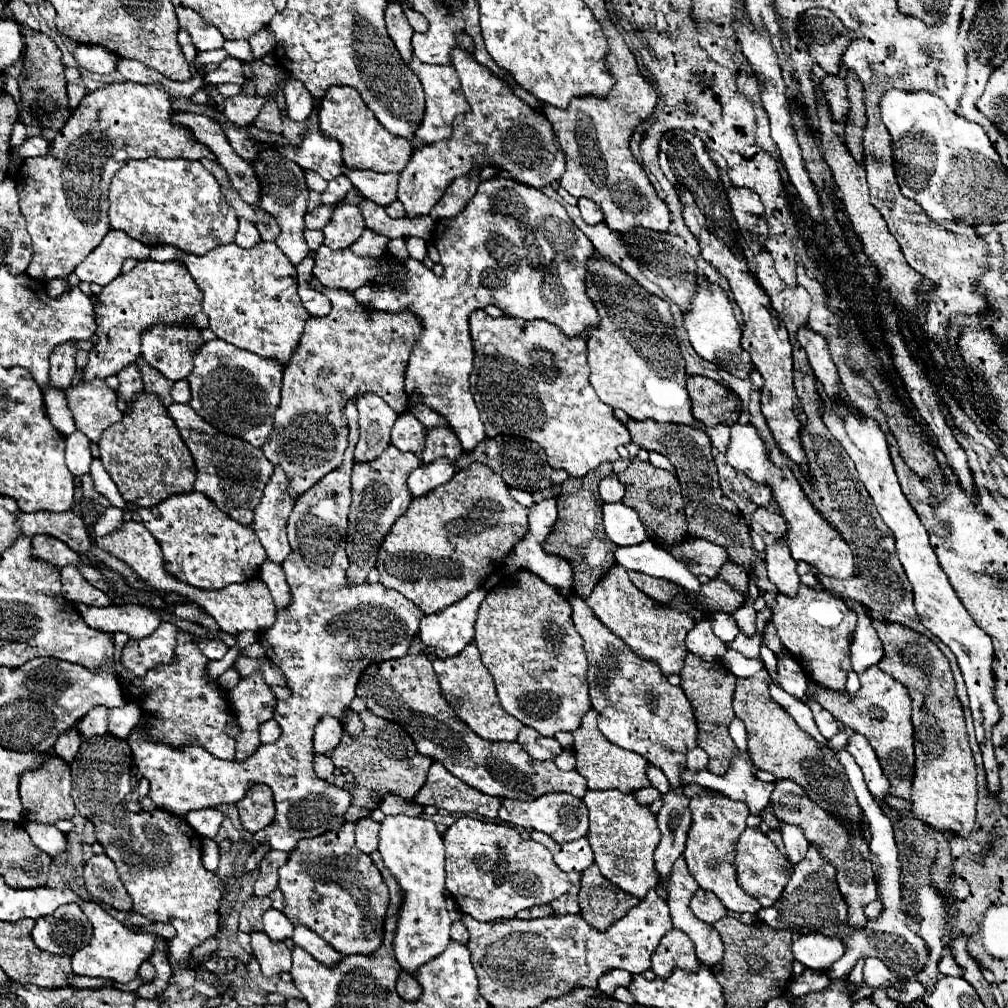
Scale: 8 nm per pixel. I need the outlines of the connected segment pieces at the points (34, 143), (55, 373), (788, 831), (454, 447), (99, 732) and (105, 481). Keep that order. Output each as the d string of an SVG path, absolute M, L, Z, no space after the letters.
M35 136L35 138L27 138L27 142L19 148L19 156L21 158L29 158L29 156L45 156L49 150L51 142L45 136Z
M91 340L77 342L77 344L65 342L65 344L61 344L61 346L57 346L53 350L53 354L51 354L51 370L49 370L49 386L51 388L65 390L65 388L71 386L71 382L73 382L71 376L75 376L75 350L77 348L89 350L89 348L93 348L93 342Z
M783 824L781 834L783 834L783 842L785 842L785 856L791 860L791 864L799 864L799 860L805 858L807 850L809 850L809 842L801 834L801 830L797 830L795 826Z
M433 428L427 434L427 446L425 452L421 454L423 462L433 462L435 458L447 456L447 458L459 458L463 454L461 442L457 440L457 436L447 430L447 428Z
M95 706L85 718L79 720L79 732L83 738L103 736L107 732L107 706Z
M95 458L93 464L91 464L91 476L93 476L93 482L95 482L95 488L99 494L103 494L105 498L109 498L109 502L117 508L125 508L125 500L121 498L115 482L111 480L111 476L105 472L105 468L101 466L101 460Z

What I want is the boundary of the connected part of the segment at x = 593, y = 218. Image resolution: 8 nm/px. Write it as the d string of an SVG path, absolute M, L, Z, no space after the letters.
M579 198L579 204L577 206L579 206L581 216L583 216L583 220L587 224L599 224L599 222L603 222L603 214L601 214L601 210L597 208L597 204L593 200Z

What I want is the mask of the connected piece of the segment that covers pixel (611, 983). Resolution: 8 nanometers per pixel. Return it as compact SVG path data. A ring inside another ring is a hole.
M611 970L611 972L603 974L603 978L599 980L599 990L611 996L617 986L629 986L629 982L631 982L631 974L629 972L625 972L625 970Z

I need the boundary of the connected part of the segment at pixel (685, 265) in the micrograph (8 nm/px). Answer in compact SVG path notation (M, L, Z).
M633 228L625 234L621 234L623 244L631 258L635 258L643 270L643 274L655 282L683 312L689 308L689 298L693 296L695 290L695 276L697 276L697 266L695 258L685 250L685 242L677 234L669 232L653 232L647 228Z

